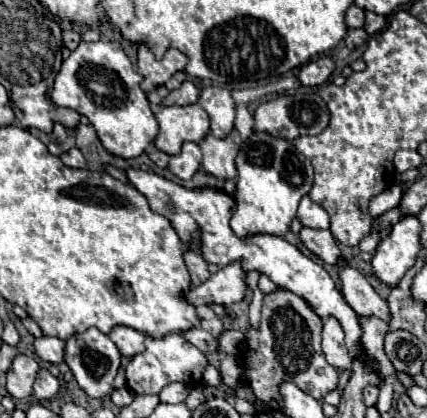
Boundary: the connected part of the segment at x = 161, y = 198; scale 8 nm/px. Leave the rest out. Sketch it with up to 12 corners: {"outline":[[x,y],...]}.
{"outline":[[127,170],[205,262],[239,262],[299,294],[363,358],[359,314],[329,272],[279,236],[237,238],[233,198]]}

